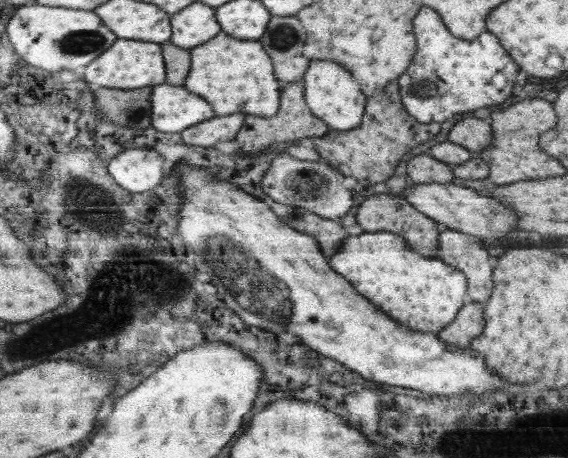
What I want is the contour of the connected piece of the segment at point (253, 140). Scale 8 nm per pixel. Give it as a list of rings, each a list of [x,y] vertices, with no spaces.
[[[299,82],[297,84],[287,84],[284,92],[281,93],[281,108],[277,118],[257,118],[257,116],[249,116],[249,122],[245,122],[245,128],[241,128],[240,132],[234,138],[239,146],[240,152],[253,152],[253,154],[261,154],[273,144],[282,144],[284,142],[298,143],[303,138],[323,137],[331,127],[328,123],[323,122],[312,111],[304,101],[304,85]]]

